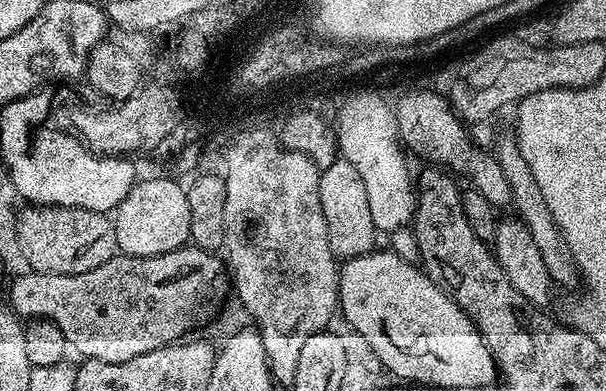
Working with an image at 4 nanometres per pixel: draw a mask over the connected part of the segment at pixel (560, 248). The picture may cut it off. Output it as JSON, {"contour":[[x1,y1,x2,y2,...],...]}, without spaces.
{"contour":[[511,135,501,138,496,143,495,149,493,148,493,156,499,161,501,171,505,171,505,179,511,188,514,208,519,208,517,216,525,223,525,227,529,227,529,235,533,235,533,244,539,249,545,267,549,267,552,282,556,286,564,285,567,289,579,287,581,278,571,254,571,246,565,243,553,215,549,211,549,207,541,195,541,187,537,187,537,179,533,179,533,171,529,171,529,163,525,163,525,155,521,155,518,140]]}

